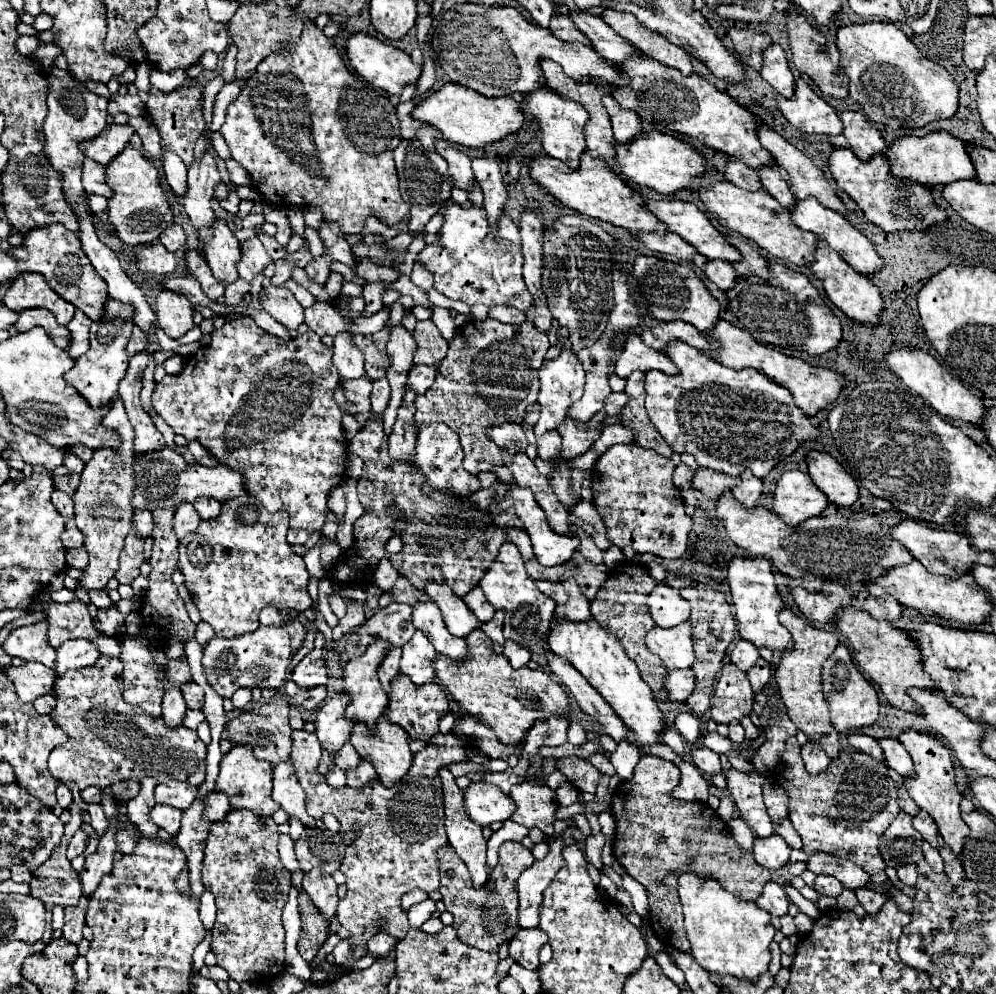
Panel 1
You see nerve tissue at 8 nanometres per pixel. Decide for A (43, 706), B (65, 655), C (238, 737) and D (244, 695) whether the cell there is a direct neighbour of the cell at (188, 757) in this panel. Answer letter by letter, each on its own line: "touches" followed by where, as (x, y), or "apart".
A: touches (55, 702)
B: touches (79, 668)
C: apart
D: apart

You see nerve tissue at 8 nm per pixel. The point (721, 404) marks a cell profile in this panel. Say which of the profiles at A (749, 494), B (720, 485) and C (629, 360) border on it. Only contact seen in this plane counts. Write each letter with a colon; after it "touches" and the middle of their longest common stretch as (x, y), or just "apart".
A: touches (750, 472)
B: touches (720, 472)
C: touches (665, 372)

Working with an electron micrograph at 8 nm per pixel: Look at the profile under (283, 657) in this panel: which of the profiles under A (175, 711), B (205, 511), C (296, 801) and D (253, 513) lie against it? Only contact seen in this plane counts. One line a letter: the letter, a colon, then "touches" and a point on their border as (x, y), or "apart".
A: apart
B: apart
C: apart
D: touches (237, 636)

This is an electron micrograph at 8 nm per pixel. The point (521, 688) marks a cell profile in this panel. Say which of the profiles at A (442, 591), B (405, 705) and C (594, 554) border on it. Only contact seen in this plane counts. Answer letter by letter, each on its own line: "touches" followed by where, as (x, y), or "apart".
A: touches (472, 630)
B: touches (443, 689)
C: apart

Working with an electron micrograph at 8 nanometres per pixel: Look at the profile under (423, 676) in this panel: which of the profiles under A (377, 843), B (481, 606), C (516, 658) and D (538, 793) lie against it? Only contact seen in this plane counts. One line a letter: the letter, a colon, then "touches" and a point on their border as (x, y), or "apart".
A: apart
B: apart
C: apart
D: apart

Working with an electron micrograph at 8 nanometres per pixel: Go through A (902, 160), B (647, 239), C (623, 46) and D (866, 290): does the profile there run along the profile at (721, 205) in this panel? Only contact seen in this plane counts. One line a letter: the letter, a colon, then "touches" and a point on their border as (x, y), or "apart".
A: apart
B: apart
C: apart
D: touches (813, 252)

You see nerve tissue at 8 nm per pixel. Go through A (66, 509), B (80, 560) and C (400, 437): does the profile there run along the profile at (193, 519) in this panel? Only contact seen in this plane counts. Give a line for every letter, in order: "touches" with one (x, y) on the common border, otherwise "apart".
A: apart
B: apart
C: apart

